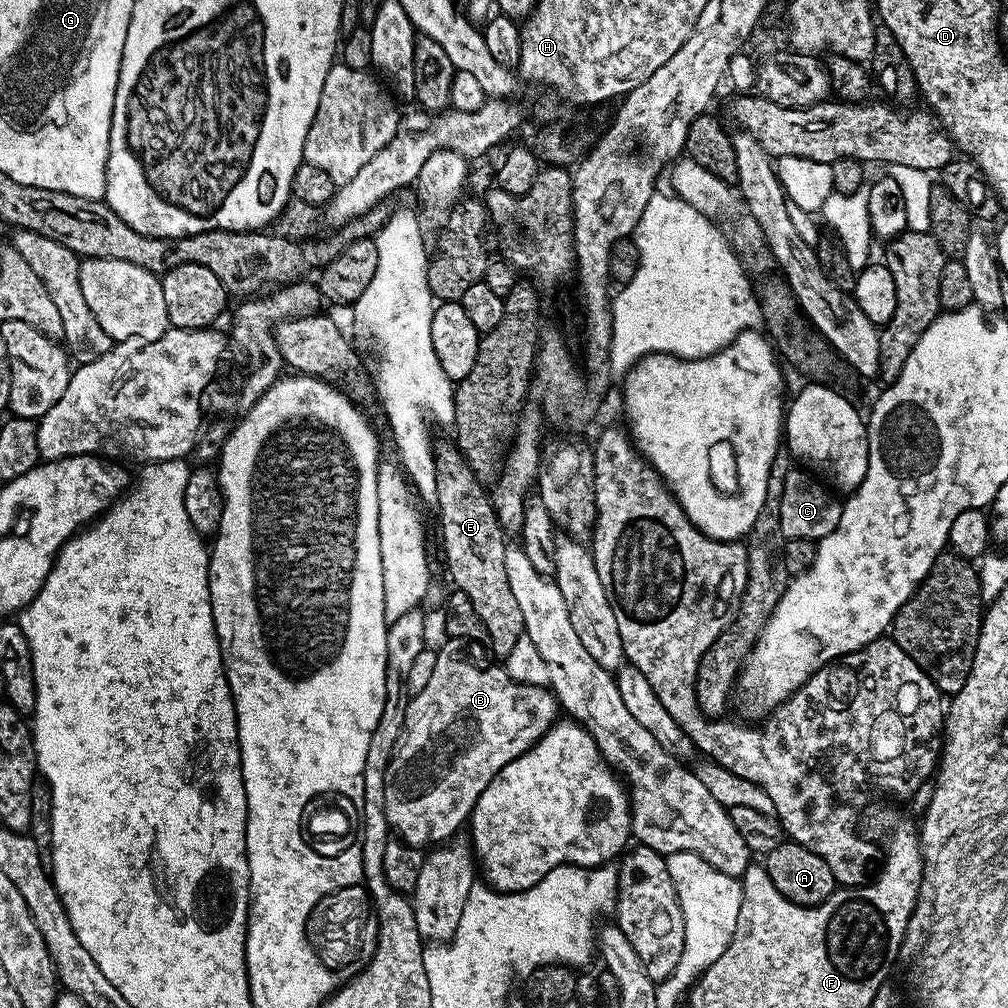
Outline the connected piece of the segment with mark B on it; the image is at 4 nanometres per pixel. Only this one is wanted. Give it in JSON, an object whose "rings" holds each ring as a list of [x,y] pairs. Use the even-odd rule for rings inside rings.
{"rings":[[[445,639],[445,644],[439,646],[436,653],[437,661],[434,670],[431,671],[430,682],[423,687],[422,692],[413,695],[408,701],[406,710],[406,722],[402,726],[402,734],[394,746],[394,754],[390,758],[390,766],[386,766],[386,782],[384,783],[384,813],[388,819],[388,827],[403,843],[409,846],[436,846],[441,842],[448,842],[460,827],[465,827],[466,821],[472,815],[472,808],[478,802],[482,790],[490,786],[490,782],[514,758],[521,756],[526,750],[533,748],[556,723],[558,719],[558,701],[555,692],[548,686],[534,686],[533,684],[517,684],[514,678],[502,666],[496,668],[480,669],[478,665],[464,660],[465,641]]]}

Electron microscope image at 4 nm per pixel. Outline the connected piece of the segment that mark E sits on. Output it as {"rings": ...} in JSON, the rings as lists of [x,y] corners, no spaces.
{"rings":[[[448,442],[435,449],[436,464],[437,464],[437,500],[436,508],[440,510],[440,540],[444,543],[444,560],[448,563],[448,572],[452,575],[452,580],[455,587],[462,594],[466,594],[470,598],[470,602],[474,602],[474,610],[478,610],[478,618],[482,618],[482,626],[486,626],[486,634],[488,639],[486,641],[487,647],[492,647],[492,652],[497,658],[503,658],[510,654],[510,650],[514,650],[514,645],[518,643],[518,638],[525,635],[524,619],[522,618],[522,609],[518,607],[518,601],[514,598],[514,590],[510,590],[510,578],[506,578],[506,554],[504,553],[506,547],[506,533],[504,527],[500,525],[499,520],[496,518],[496,508],[491,503],[491,497],[487,492],[487,489],[483,486],[483,483],[477,478],[475,474],[470,470],[469,464],[465,461],[465,458],[460,453],[460,449],[453,443]]]}

